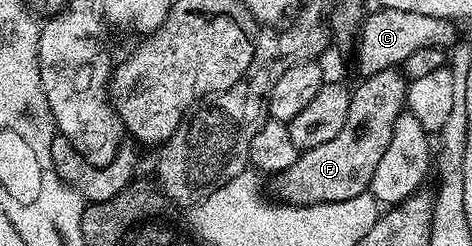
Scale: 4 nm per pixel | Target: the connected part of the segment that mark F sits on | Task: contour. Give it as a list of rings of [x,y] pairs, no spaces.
[[[388,70],[381,74],[362,77],[358,82],[360,84],[354,85],[351,94],[349,118],[345,122],[345,126],[341,126],[341,134],[337,134],[337,138],[333,138],[321,146],[313,146],[313,150],[300,152],[297,162],[293,162],[293,166],[289,166],[289,170],[274,173],[273,180],[275,180],[276,192],[274,195],[282,203],[296,204],[297,206],[336,204],[337,202],[345,202],[349,198],[357,198],[357,194],[370,189],[371,179],[377,169],[377,164],[389,147],[397,118],[405,112],[409,81],[402,71]]]

